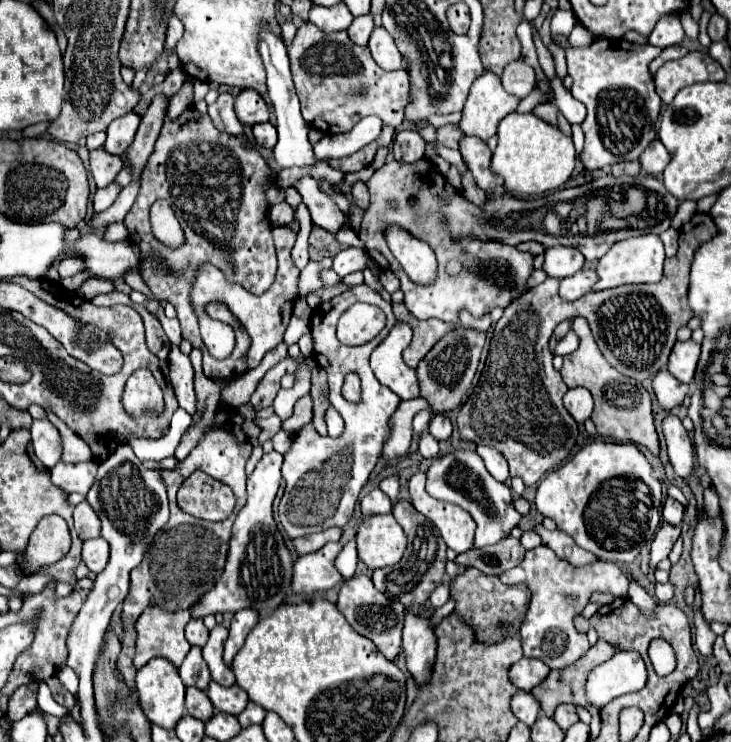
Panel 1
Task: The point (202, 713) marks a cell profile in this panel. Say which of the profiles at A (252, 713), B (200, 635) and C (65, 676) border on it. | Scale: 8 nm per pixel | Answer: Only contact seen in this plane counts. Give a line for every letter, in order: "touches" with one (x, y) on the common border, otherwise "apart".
A: apart
B: apart
C: apart

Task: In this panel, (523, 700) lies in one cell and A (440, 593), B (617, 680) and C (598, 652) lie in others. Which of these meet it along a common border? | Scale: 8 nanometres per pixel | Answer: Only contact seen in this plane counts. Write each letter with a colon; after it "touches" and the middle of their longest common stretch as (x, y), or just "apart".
A: apart
B: apart
C: touches (538, 702)

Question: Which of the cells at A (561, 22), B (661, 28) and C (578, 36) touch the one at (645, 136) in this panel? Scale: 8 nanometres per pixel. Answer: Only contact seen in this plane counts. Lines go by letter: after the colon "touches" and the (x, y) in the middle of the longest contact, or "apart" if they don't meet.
A: touches (560, 37)
B: touches (655, 45)
C: touches (577, 47)

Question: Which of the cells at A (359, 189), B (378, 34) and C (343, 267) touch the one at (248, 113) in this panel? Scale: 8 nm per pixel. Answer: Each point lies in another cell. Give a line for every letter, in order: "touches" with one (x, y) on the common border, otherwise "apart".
A: apart
B: apart
C: apart

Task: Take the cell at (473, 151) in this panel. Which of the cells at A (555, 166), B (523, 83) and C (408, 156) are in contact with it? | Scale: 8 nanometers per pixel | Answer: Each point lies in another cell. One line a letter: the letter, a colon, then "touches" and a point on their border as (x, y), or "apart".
A: touches (493, 173)
B: apart
C: apart

